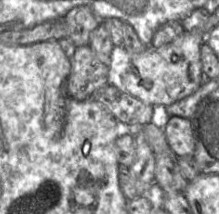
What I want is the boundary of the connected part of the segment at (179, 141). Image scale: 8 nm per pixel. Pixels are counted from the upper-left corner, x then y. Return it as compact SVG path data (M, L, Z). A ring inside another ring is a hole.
M170 116L163 131L170 149L177 157L192 156L195 150L195 139L189 119Z

